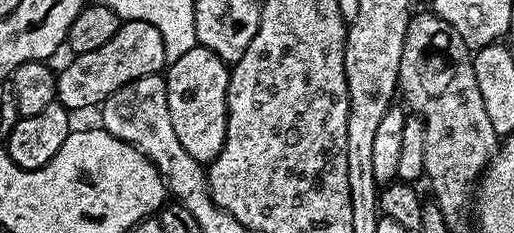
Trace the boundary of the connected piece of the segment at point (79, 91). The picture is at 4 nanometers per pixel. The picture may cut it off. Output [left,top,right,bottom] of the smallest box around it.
[55,20,168,112]

